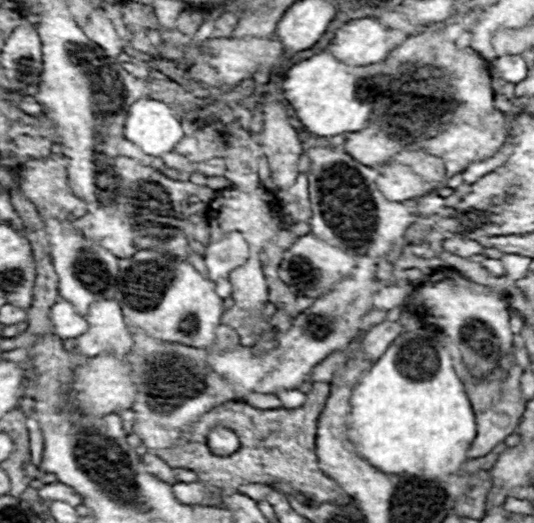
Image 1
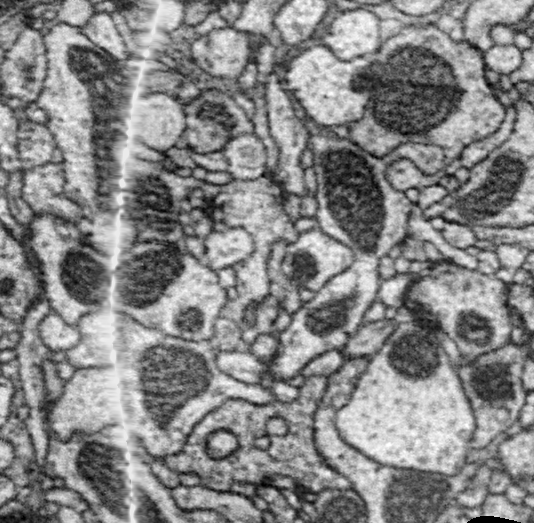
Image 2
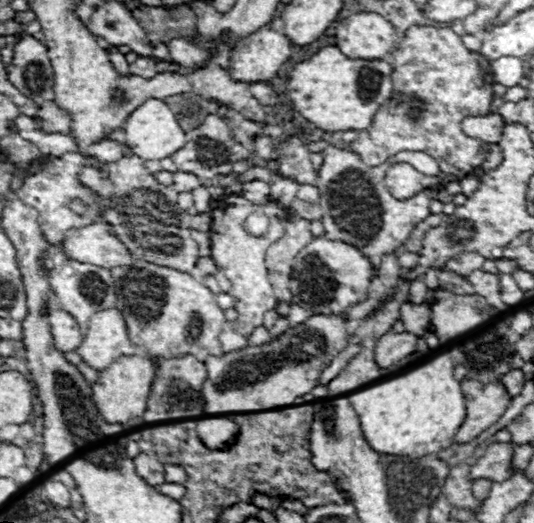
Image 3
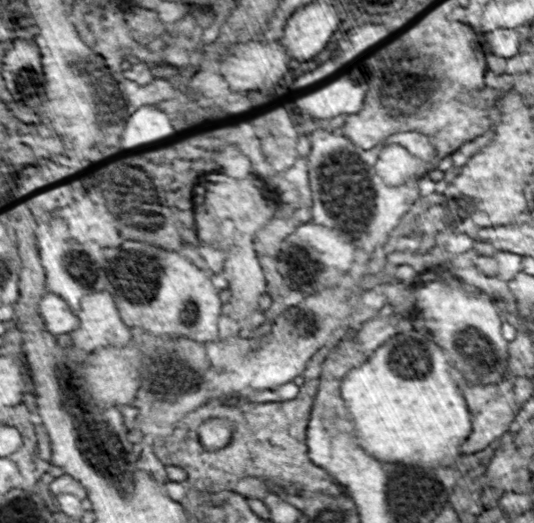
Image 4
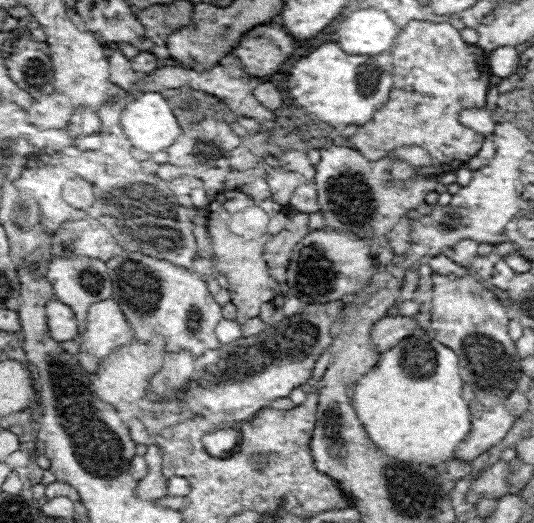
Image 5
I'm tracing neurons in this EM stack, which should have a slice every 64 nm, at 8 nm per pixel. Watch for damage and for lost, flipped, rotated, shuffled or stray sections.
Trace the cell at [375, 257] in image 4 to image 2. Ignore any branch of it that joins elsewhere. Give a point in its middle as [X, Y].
[386, 268]

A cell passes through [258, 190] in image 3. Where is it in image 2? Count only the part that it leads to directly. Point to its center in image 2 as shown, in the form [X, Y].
[247, 157]

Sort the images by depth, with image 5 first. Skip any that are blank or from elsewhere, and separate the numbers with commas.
5, 3, 4, 1, 2

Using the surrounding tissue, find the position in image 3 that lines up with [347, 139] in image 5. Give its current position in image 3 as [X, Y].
[349, 143]

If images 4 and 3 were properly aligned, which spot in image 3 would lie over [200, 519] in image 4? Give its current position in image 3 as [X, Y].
[203, 522]

